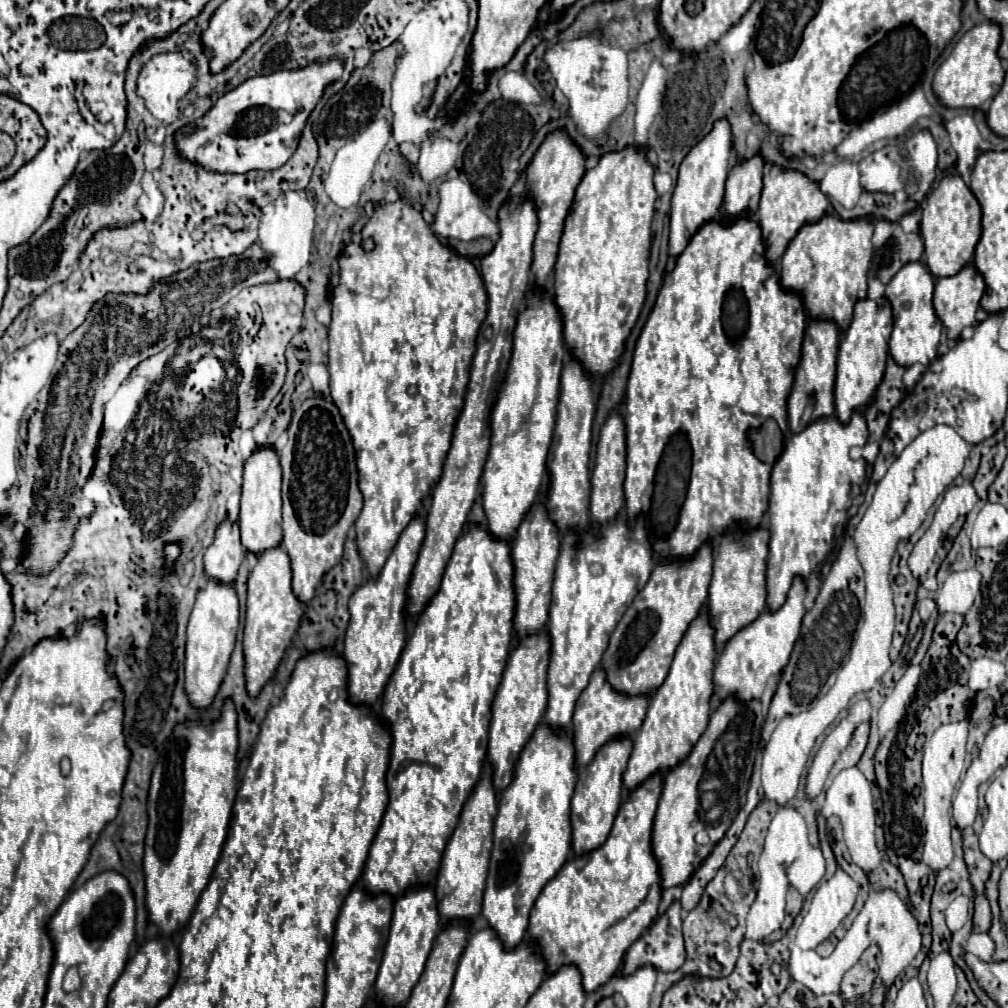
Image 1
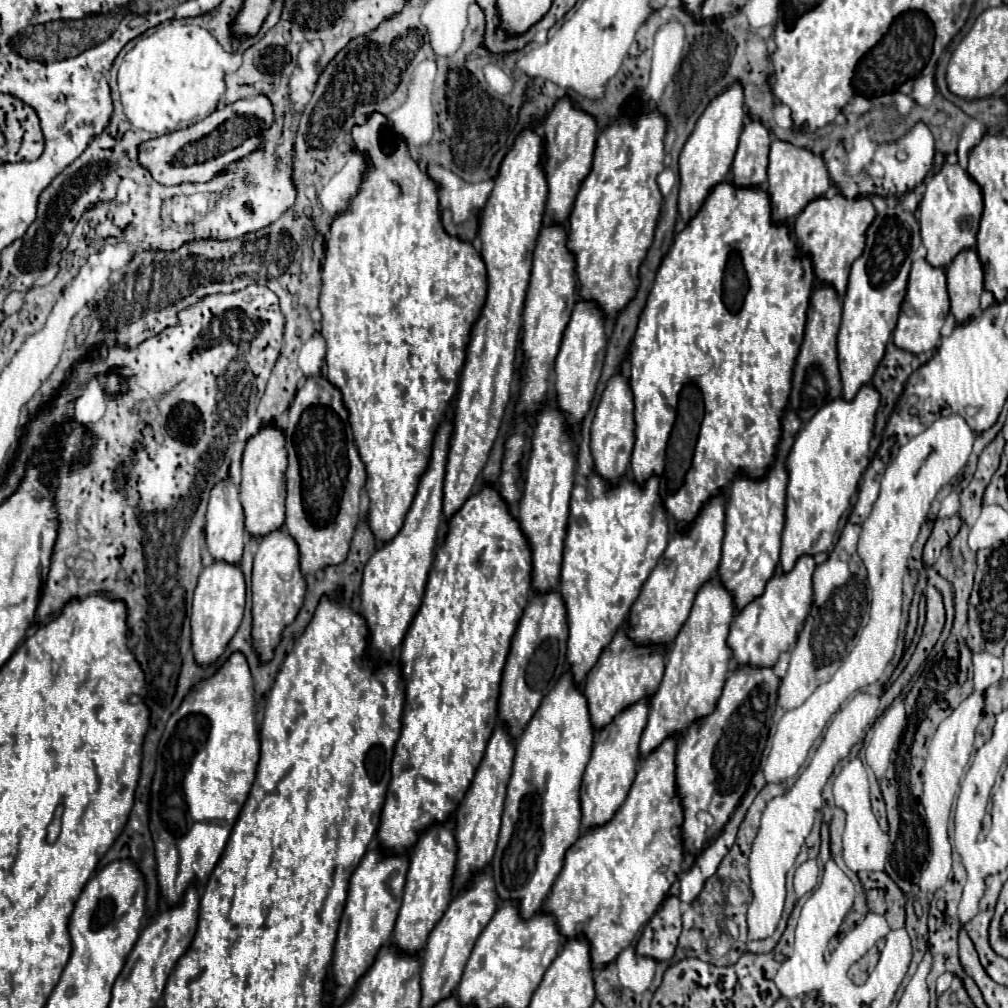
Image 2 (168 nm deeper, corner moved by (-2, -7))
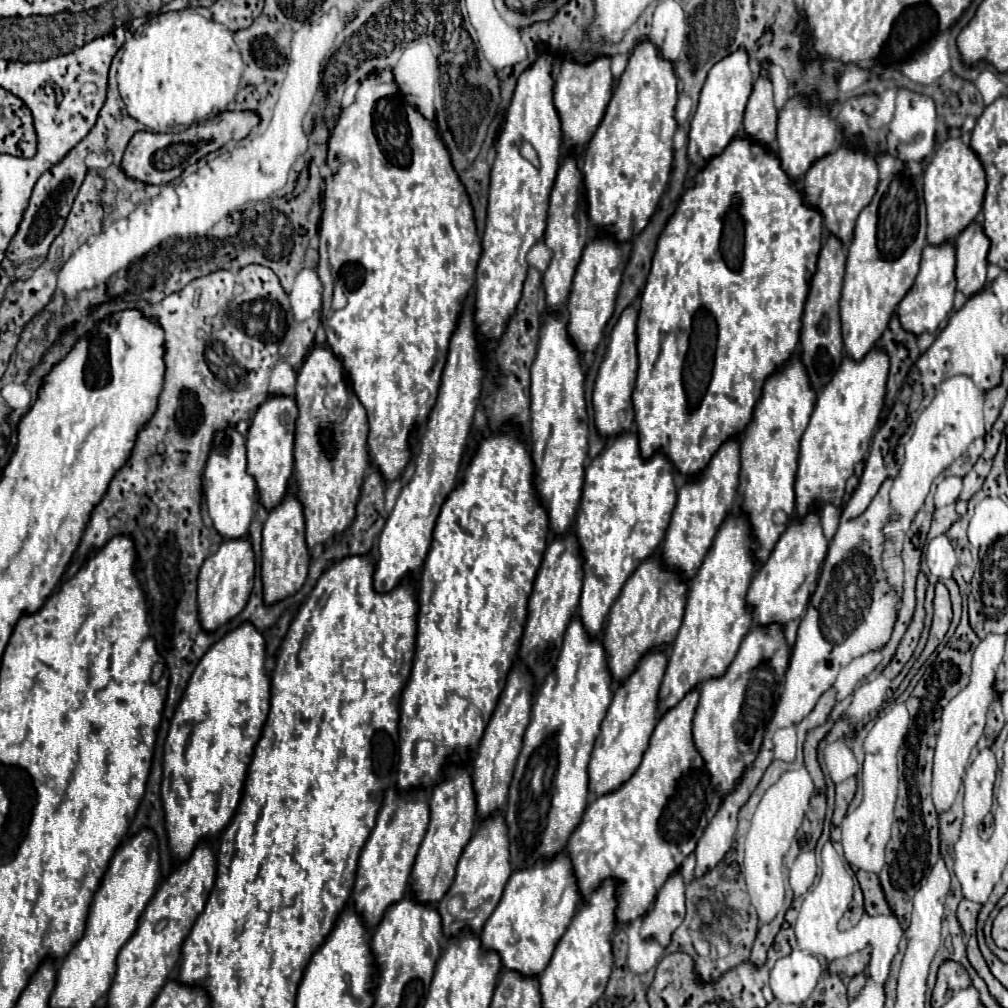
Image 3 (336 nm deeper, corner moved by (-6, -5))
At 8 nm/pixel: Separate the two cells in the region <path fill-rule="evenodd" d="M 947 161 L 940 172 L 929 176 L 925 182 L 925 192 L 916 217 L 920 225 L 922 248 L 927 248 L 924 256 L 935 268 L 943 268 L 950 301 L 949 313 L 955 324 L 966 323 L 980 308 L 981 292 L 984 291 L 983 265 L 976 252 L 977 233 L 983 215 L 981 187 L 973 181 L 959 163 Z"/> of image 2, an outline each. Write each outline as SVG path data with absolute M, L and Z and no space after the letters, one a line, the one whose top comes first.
M947 161L940 172L929 176L925 182L925 192L916 217L920 225L922 248L927 248L924 256L935 268L947 268L953 259L965 250L976 249L977 233L983 215L983 196L981 187L973 181L959 163Z
M976 249L961 252L944 268L950 301L949 313L955 324L966 323L980 308L981 292L984 291L983 265Z

